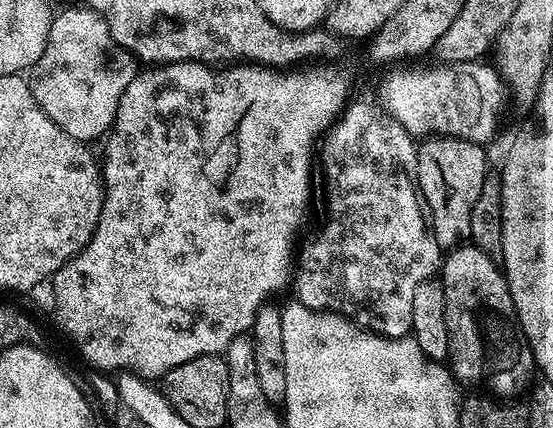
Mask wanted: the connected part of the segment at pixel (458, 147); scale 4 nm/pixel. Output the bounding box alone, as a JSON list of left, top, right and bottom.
[417,136,489,248]

